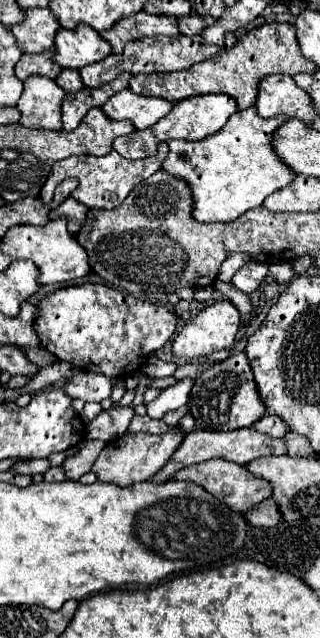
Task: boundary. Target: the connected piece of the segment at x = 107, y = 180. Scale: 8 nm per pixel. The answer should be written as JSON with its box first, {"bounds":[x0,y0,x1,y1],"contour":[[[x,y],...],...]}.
{"bounds":[40,143,168,209],"contour":[[[162,143],[158,147],[158,153],[148,157],[148,159],[138,159],[138,161],[130,161],[130,159],[124,159],[120,153],[116,153],[114,149],[108,153],[108,155],[102,155],[102,157],[92,157],[92,155],[76,155],[76,157],[70,157],[70,159],[62,159],[62,161],[56,161],[50,169],[50,175],[40,191],[40,197],[44,203],[50,203],[52,201],[52,195],[54,195],[54,189],[56,185],[66,179],[66,177],[74,177],[78,179],[78,187],[72,191],[72,197],[86,205],[88,209],[96,207],[96,209],[114,209],[118,207],[126,197],[128,193],[146,177],[150,177],[152,173],[156,173],[164,161],[168,153],[168,145]]]}

